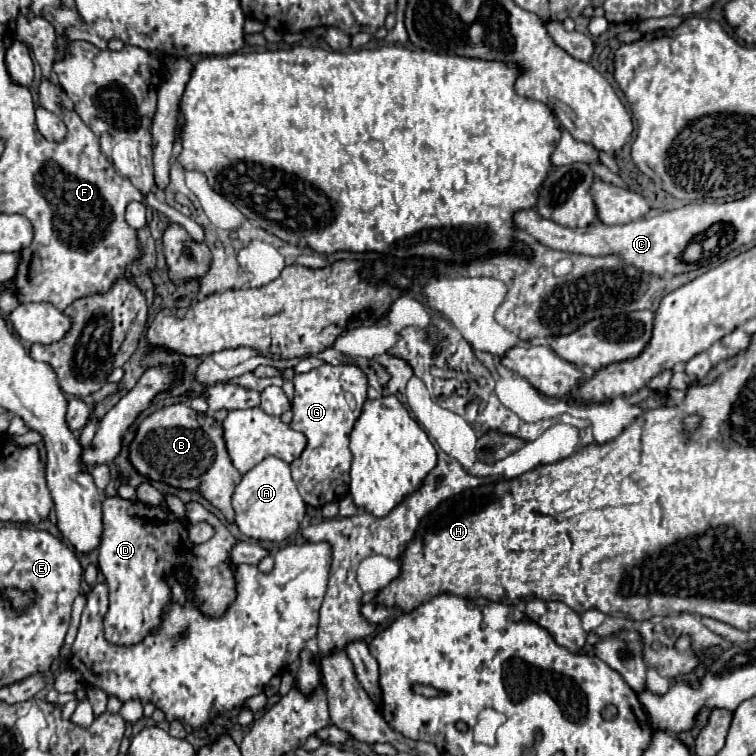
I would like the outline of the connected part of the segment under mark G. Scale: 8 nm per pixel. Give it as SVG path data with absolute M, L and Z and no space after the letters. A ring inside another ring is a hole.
M322 364L306 374L294 376L296 396L292 402L292 430L306 436L308 444L292 468L292 478L298 484L300 496L312 508L322 508L330 502L340 502L348 494L350 484L350 448L348 438L368 400L368 376L354 364Z

